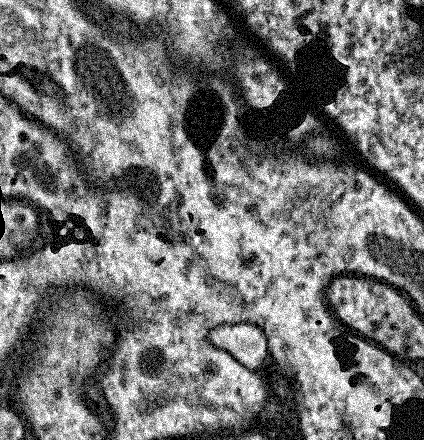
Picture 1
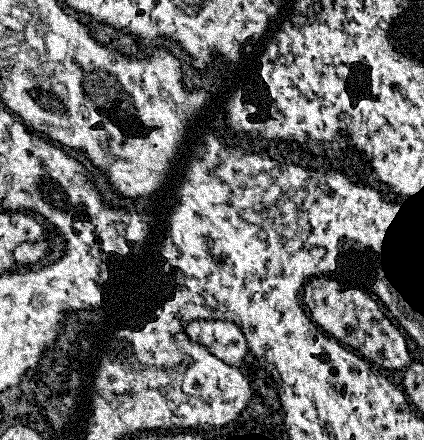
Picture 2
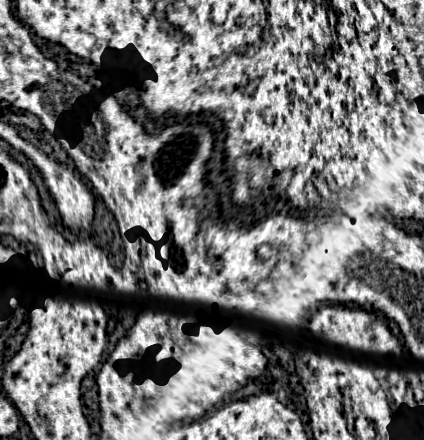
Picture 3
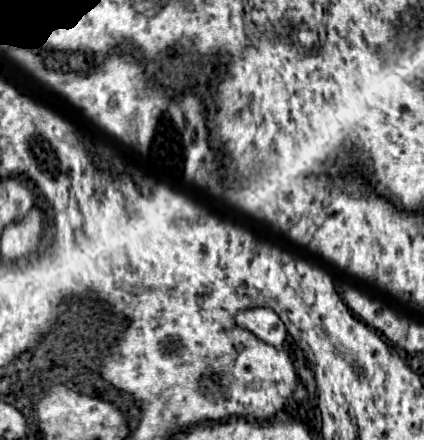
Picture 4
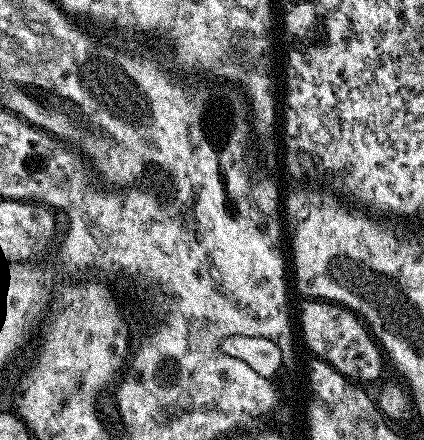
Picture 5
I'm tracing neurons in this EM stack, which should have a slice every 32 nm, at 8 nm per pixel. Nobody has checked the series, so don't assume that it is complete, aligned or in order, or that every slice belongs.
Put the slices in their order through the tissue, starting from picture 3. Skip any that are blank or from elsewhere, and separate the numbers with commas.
3, 5, 1, 2, 4

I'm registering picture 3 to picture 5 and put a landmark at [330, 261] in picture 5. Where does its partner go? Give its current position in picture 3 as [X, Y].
[355, 258]

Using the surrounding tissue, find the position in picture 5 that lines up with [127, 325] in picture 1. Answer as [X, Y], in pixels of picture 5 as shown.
[140, 325]

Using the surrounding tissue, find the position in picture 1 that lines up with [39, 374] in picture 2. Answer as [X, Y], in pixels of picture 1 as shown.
[23, 357]

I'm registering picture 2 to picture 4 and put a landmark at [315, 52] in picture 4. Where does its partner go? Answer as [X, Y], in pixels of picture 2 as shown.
[310, 18]

